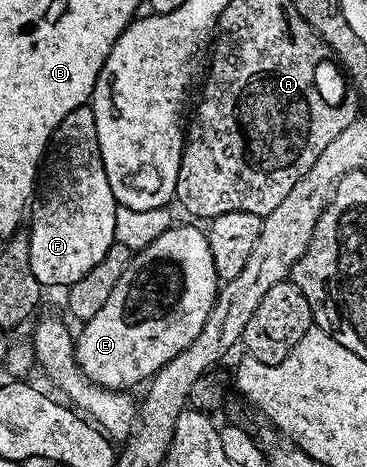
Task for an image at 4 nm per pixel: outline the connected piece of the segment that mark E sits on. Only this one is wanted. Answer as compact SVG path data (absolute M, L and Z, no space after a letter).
M188 224L181 228L167 228L133 255L130 266L126 266L122 278L118 278L118 286L114 286L114 294L110 294L106 306L102 306L102 310L98 310L98 314L81 327L84 329L80 336L78 332L75 337L76 360L81 370L91 383L100 384L103 388L132 390L135 384L151 381L158 369L166 366L166 362L179 352L184 352L186 346L202 334L202 326L206 326L206 318L210 318L217 291L218 277L207 235Z

